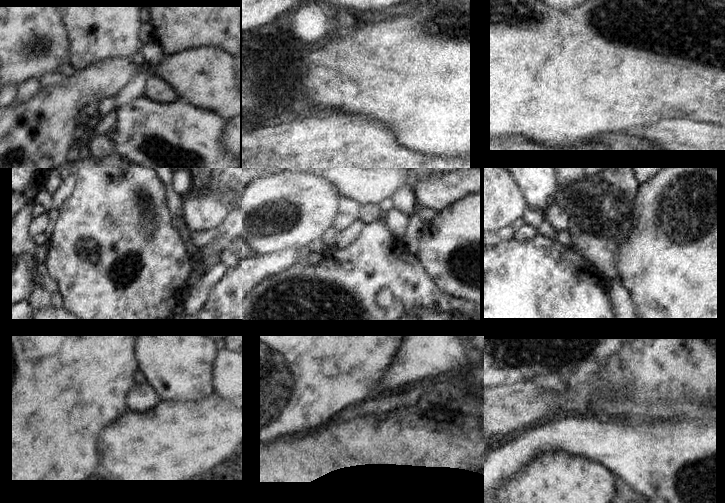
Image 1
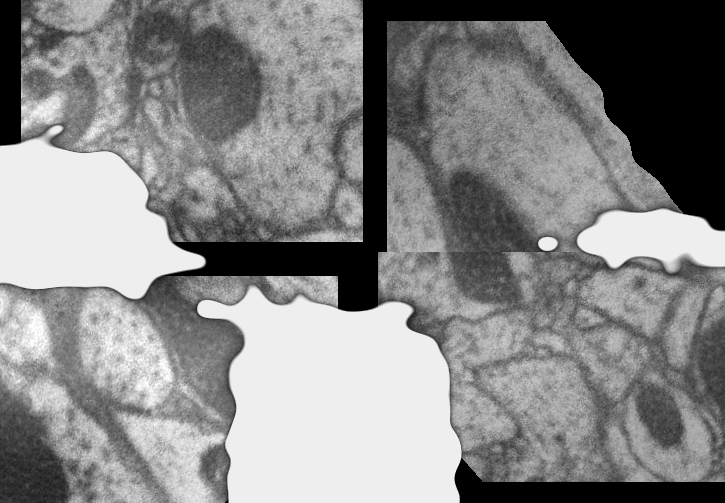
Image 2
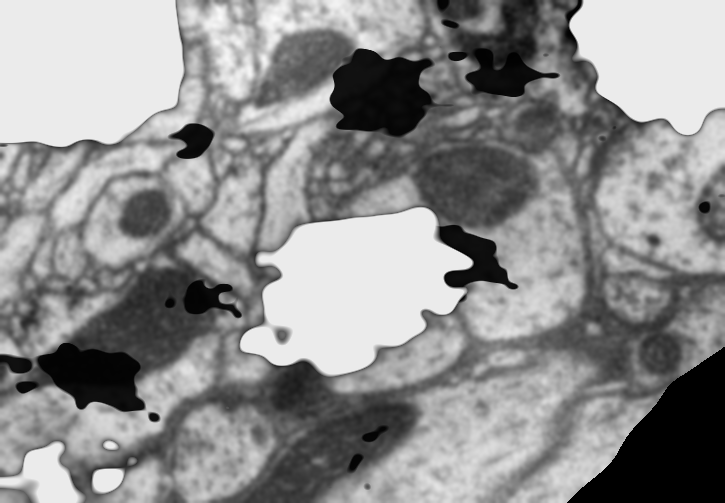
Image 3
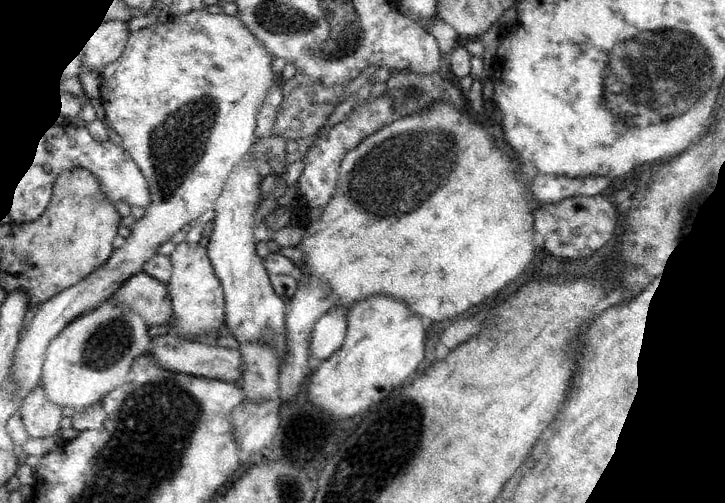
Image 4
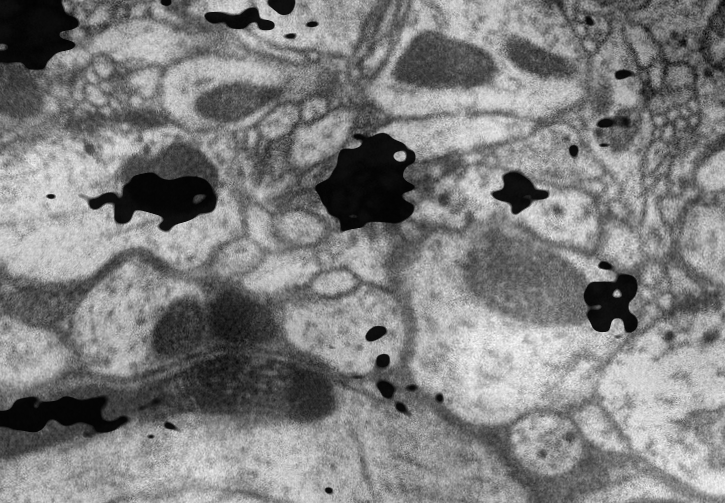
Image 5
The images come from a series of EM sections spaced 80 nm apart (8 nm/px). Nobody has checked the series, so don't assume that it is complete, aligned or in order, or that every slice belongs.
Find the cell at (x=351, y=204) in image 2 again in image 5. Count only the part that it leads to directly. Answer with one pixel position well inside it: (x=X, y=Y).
(x=331, y=285)

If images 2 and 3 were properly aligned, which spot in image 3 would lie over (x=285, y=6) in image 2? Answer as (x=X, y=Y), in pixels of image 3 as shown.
(x=547, y=260)

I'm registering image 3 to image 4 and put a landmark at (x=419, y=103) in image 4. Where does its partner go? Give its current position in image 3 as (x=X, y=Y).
(x=540, y=130)

